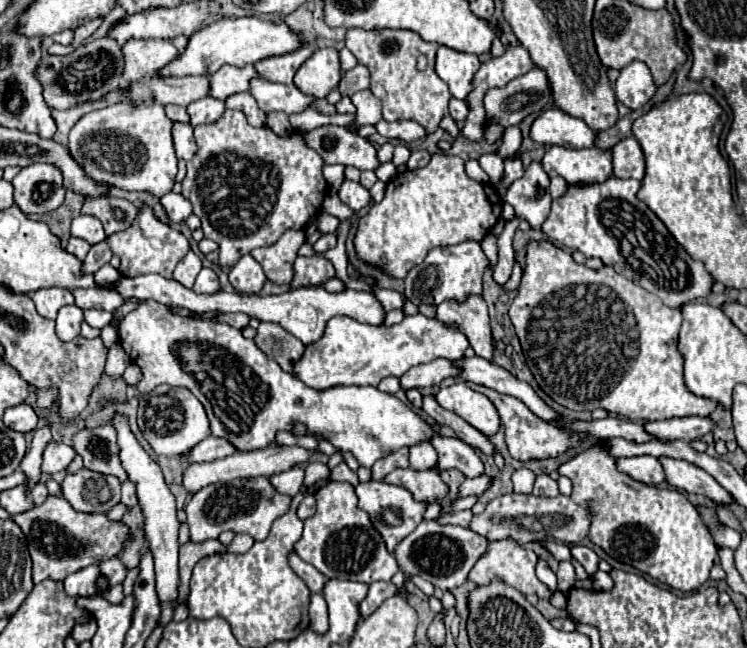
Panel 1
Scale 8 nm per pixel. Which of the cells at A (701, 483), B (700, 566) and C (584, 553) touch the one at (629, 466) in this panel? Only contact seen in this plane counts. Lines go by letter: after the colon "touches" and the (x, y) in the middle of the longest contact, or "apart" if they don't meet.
A: touches (662, 468)
B: touches (629, 475)
C: apart

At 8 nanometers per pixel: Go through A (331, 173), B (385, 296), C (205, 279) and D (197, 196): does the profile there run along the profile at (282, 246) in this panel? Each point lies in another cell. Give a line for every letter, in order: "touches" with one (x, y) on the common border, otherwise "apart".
A: apart
B: apart
C: apart
D: touches (279, 238)

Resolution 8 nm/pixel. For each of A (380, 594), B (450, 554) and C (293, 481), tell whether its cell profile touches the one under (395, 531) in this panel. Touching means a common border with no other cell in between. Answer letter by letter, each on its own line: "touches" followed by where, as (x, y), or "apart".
A: apart
B: touches (407, 535)
C: apart

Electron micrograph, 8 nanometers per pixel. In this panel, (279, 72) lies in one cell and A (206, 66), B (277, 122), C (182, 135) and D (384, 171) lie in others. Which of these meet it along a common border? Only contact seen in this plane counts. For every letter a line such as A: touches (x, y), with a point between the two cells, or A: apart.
A: touches (283, 54)
B: apart
C: apart
D: apart

